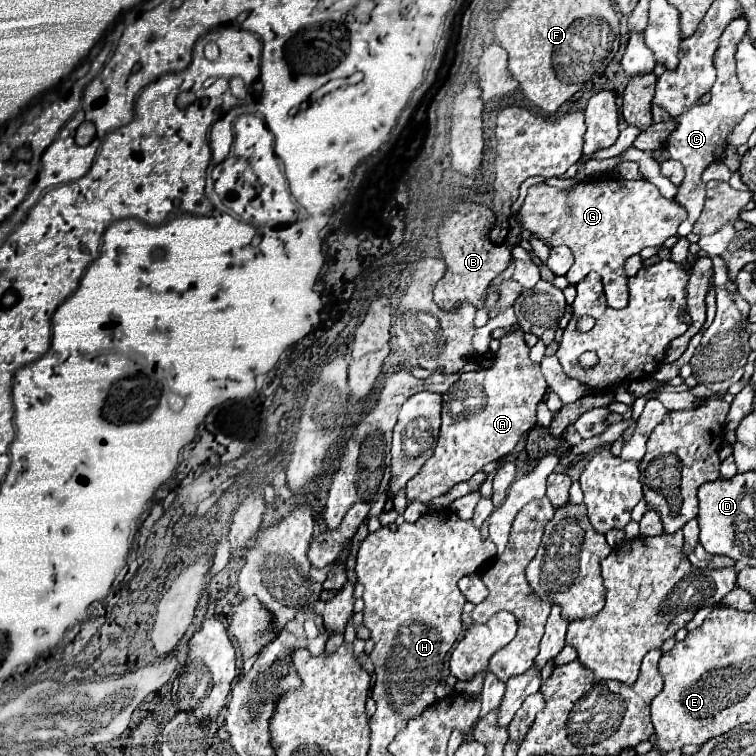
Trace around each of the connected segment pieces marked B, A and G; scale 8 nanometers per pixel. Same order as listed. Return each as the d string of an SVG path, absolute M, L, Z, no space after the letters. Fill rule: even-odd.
M460 201L448 211L448 217L438 229L442 255L448 265L446 275L438 281L434 289L434 303L440 309L454 311L460 303L470 303L476 309L484 307L490 283L508 267L512 259L512 248L515 247L515 244L496 245L490 241L488 233L494 221L496 221L496 215L490 209L472 205L468 201Z
M522 331L504 335L490 369L462 373L450 391L442 395L442 427L434 455L418 477L406 483L408 501L428 503L446 495L456 483L468 481L486 463L508 455L518 439L532 429L536 423L536 405L546 393L546 381L540 363L530 361L529 351Z
M618 175L584 179L570 189L550 187L546 183L532 185L520 209L522 229L528 229L548 245L566 245L574 251L576 265L566 273L570 285L578 283L586 273L596 271L602 277L608 307L612 309L622 309L628 303L624 261L644 247L664 245L670 235L676 235L684 219L686 209L676 199L662 197L650 181L626 181ZM622 199L626 199L626 203L622 203Z

